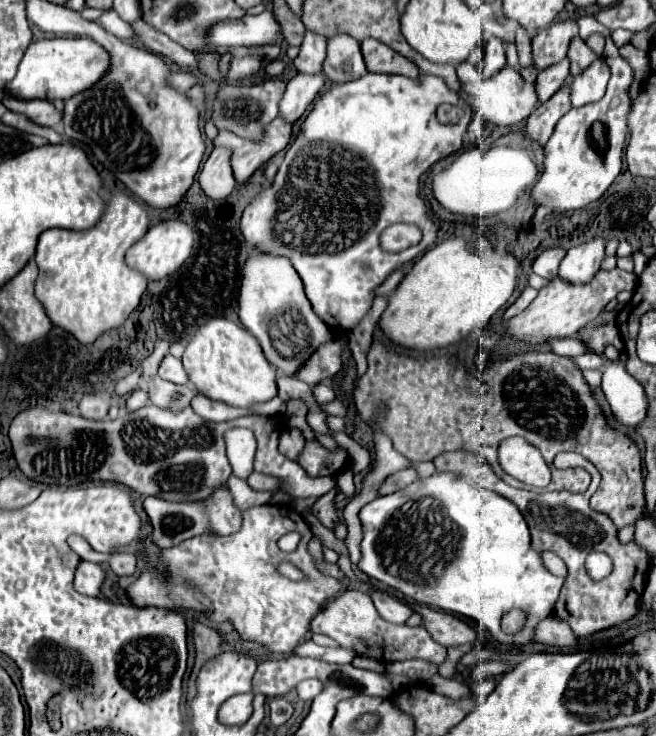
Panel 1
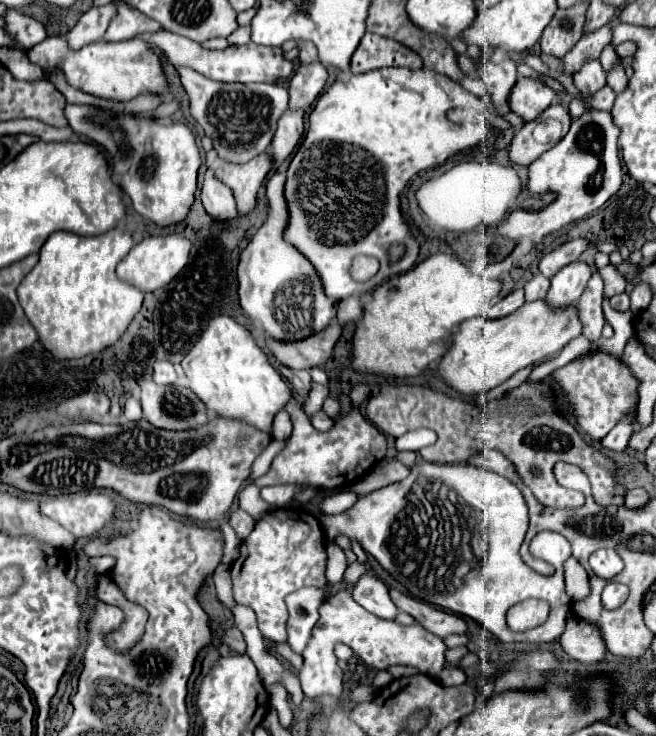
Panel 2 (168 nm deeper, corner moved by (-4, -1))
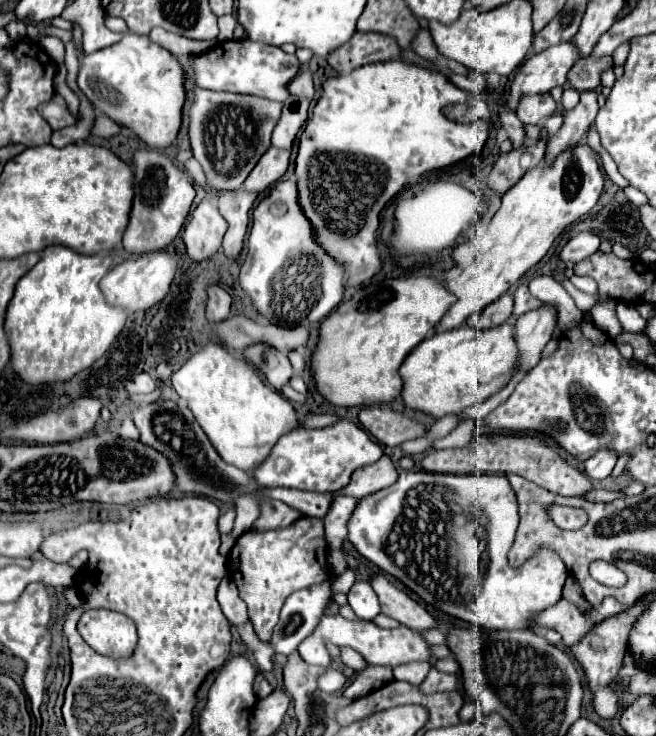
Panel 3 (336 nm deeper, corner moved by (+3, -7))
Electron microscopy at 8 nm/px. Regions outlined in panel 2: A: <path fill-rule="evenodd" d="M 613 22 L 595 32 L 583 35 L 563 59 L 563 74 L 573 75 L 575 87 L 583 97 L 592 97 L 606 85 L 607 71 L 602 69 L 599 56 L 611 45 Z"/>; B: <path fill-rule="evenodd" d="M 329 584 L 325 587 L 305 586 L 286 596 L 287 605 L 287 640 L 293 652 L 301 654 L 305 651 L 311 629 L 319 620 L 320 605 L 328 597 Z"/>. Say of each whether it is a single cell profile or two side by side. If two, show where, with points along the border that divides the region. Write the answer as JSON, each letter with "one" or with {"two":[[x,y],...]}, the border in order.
{"A":{"two":[[598,59],[588,60],[573,75]]},"B":"one"}

